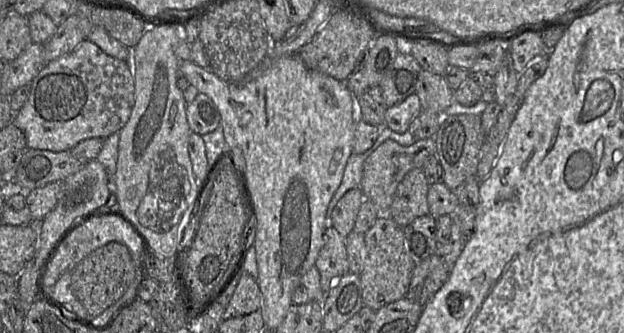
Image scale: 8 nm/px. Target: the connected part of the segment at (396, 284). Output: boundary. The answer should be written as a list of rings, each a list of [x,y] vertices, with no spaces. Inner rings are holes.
[[[381,214],[365,233],[363,268],[360,273],[364,306],[377,311],[404,298],[409,290],[414,268],[405,243],[403,227],[387,214]]]

